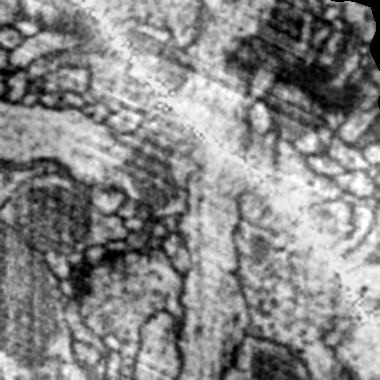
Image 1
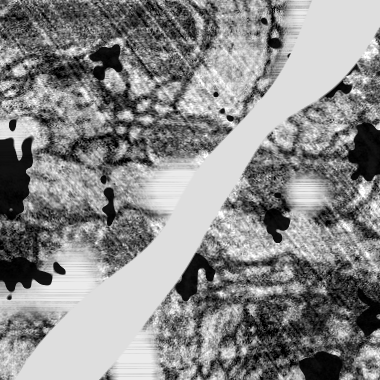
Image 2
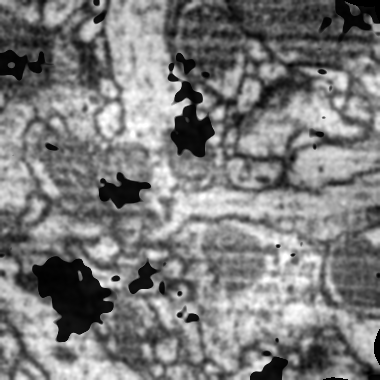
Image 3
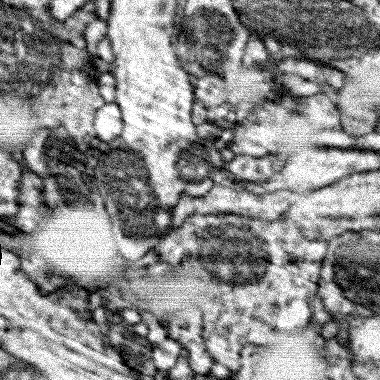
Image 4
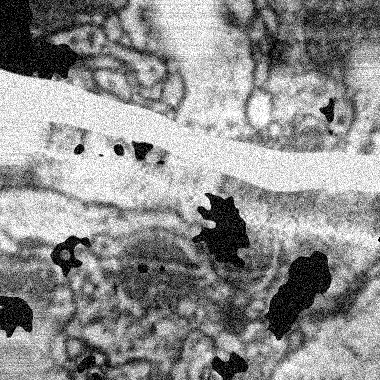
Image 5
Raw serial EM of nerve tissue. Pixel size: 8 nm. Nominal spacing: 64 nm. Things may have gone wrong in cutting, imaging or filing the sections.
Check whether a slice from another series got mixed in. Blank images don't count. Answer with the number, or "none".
none

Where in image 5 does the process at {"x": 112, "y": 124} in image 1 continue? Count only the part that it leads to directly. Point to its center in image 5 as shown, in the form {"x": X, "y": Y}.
{"x": 259, "y": 105}

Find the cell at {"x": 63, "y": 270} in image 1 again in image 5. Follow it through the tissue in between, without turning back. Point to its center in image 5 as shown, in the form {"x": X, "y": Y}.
{"x": 113, "y": 28}

